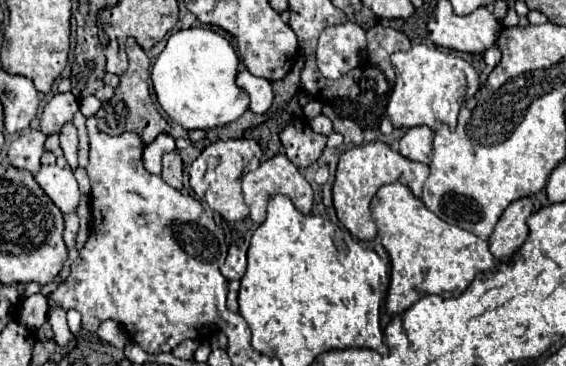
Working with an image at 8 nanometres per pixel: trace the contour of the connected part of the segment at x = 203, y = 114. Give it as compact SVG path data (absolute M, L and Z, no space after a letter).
M210 28L174 32L152 66L152 84L162 110L186 130L218 128L240 118L250 104L248 94L236 86L238 54L234 46Z

